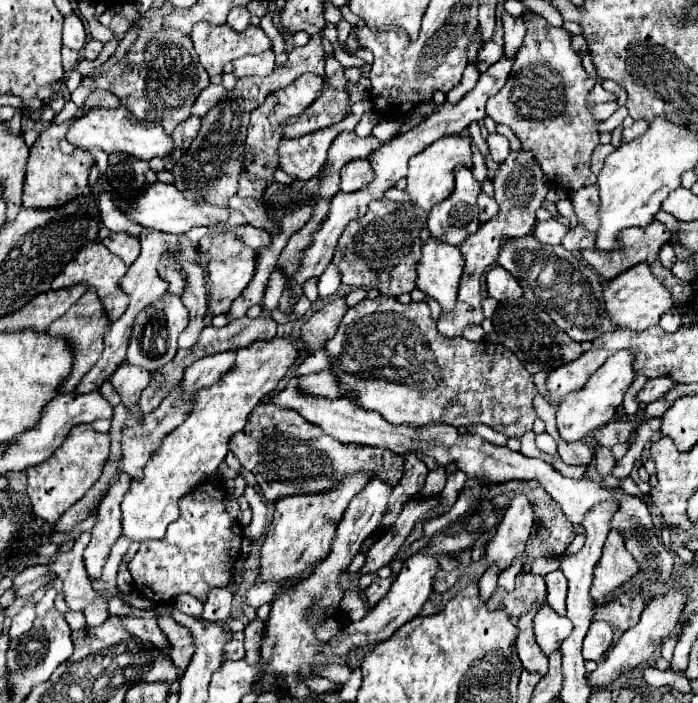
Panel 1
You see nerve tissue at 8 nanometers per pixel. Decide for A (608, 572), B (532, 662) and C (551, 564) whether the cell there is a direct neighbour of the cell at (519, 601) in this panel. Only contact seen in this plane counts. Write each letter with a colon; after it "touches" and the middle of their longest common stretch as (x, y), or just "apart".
A: apart
B: touches (527, 610)
C: touches (536, 573)

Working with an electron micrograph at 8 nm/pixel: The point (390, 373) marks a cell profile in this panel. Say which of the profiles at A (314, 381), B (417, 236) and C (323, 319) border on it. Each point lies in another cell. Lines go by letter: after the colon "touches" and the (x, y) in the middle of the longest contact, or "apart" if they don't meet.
A: touches (336, 378)
B: touches (387, 294)
C: touches (333, 334)

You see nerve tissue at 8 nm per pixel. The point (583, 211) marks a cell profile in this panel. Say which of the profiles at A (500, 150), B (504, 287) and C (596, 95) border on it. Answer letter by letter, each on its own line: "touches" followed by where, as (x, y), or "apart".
A: apart
B: apart
C: apart

